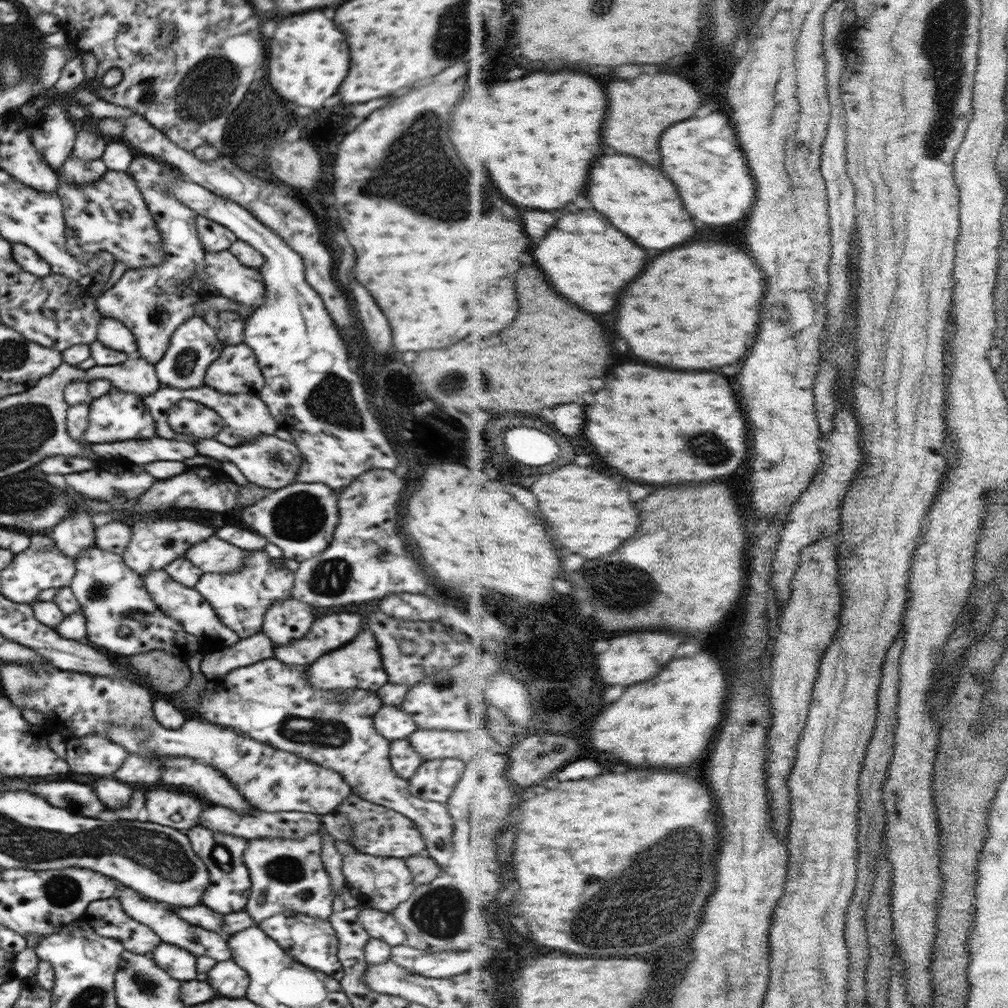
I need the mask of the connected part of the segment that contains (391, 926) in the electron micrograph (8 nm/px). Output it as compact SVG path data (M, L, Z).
M364 907L358 913L358 922L371 938L386 942L391 947L406 944L406 935L392 913Z

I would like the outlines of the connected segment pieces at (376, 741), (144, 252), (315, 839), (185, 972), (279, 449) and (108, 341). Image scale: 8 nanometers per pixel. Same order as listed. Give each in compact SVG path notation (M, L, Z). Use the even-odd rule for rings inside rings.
M273 657L256 662L252 666L232 670L226 676L209 680L214 682L218 689L205 692L198 714L208 723L238 729L240 732L245 732L249 738L270 744L278 750L294 753L310 762L339 772L351 787L352 792L360 798L395 810L407 816L412 822L416 822L421 835L426 838L424 842L426 842L428 856L442 868L449 867L452 864L452 848L454 848L452 846L452 840L454 840L452 815L449 813L447 803L416 798L410 793L409 781L400 778L393 771L389 759L391 741L378 733L374 725L374 716L384 705L377 691L344 690L346 700L340 702L337 699L337 696L341 696L340 692L312 688L312 685L306 682L306 674L298 668L302 667L286 666L285 663Z
M107 170L102 179L92 185L70 185L55 171L58 195L62 199L65 220L66 249L79 261L89 261L96 254L113 255L128 269L157 266L165 261L162 238L142 198L136 182L127 172Z
M313 832L304 838L254 838L248 841L243 861L251 880L251 891L245 910L254 922L292 911L329 920L334 892L321 859L323 838Z
M161 942L150 953L150 956L159 967L162 967L162 970L176 980L194 980L198 974L196 970L197 957L179 946Z
M274 434L257 436L253 440L247 440L246 443L234 447L224 446L216 440L204 440L204 456L212 456L216 460L222 460L222 462L226 460L226 462L236 464L250 482L270 491L297 482L295 476L300 472L302 464L302 456L295 443L284 441Z
M102 317L98 326L96 337L98 342L101 342L106 348L135 356L137 352L136 338L126 325L116 319Z

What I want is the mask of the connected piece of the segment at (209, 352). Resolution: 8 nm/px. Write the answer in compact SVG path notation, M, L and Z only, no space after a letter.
M194 315L178 326L169 339L169 347L164 356L155 364L159 382L162 386L174 386L182 389L204 386L207 369L225 347L225 344L218 340L215 330L202 316Z

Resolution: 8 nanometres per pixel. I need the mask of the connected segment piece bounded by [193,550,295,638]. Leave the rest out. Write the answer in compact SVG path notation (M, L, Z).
M247 550L245 566L236 572L206 572L193 586L214 609L220 622L240 638L250 638L261 630L266 611L279 600L291 596L295 574L277 567L264 550Z

